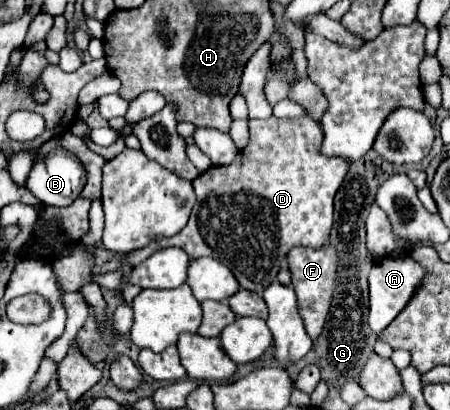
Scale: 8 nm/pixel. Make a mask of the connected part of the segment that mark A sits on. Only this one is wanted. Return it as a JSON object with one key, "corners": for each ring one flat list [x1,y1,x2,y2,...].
{"corners":[[387,257,375,265,369,273,369,327,379,333,383,331,411,301,415,291,425,283,427,271,421,263,407,257]]}

